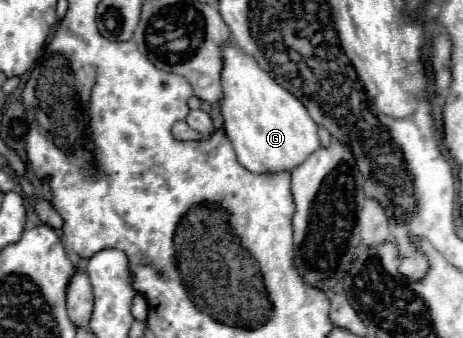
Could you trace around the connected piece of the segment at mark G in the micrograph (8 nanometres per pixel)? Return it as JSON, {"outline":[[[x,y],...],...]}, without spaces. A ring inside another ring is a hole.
{"outline":[[[225,45],[225,67],[221,73],[223,101],[221,113],[225,119],[225,135],[231,139],[237,161],[259,175],[291,173],[315,149],[321,147],[317,125],[309,117],[305,105],[275,83],[253,57],[239,51],[235,45]]]}

